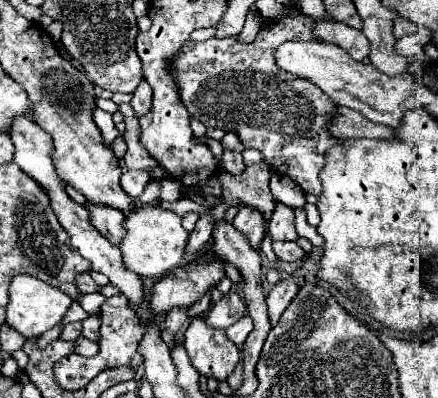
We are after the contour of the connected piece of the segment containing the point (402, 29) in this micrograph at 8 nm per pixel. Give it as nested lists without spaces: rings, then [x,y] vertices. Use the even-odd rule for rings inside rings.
[[[399,17],[399,21],[395,21],[395,25],[393,25],[393,35],[395,35],[397,39],[401,39],[401,37],[405,37],[405,35],[415,33],[417,29],[419,29],[419,27],[413,25],[413,21],[409,21],[409,19],[405,19],[405,17]]]

